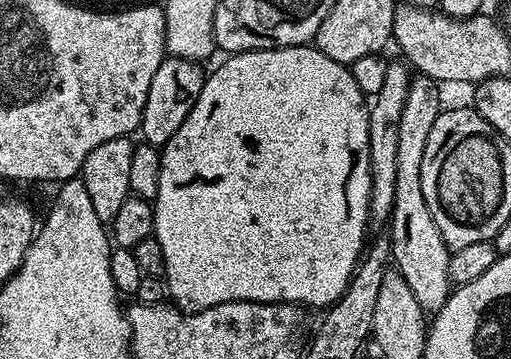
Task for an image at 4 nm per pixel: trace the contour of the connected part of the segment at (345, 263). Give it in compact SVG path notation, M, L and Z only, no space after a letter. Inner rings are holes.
M311 43L306 45L280 45L274 49L248 49L246 53L232 53L223 60L227 61L221 62L216 67L215 73L208 72L206 74L203 86L201 87L201 95L197 95L197 103L193 103L193 111L189 111L189 115L185 115L185 123L181 123L181 127L177 127L177 135L173 135L173 139L169 139L169 143L161 146L161 152L159 154L159 158L161 159L161 176L157 178L157 195L153 202L153 208L155 210L155 232L153 235L161 247L161 255L163 256L163 277L165 278L166 296L170 298L175 308L183 310L184 313L205 311L209 307L217 307L221 303L229 303L230 301L256 301L257 303L273 303L274 305L290 303L300 307L312 305L313 308L320 309L320 311L326 310L328 307L334 305L346 291L364 255L365 242L369 237L367 212L369 211L371 176L369 175L368 98L364 97L361 87L357 87L357 83L353 79L353 75L348 66L329 59L329 55L325 55Z

